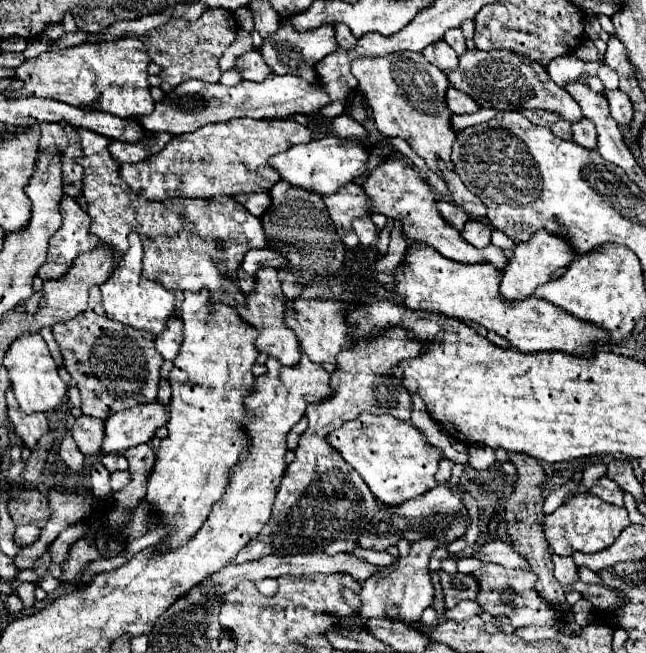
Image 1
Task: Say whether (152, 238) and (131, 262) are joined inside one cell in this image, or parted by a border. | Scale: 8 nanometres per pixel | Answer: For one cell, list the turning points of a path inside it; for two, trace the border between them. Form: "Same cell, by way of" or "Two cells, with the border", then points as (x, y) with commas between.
Two cells, with the border (118, 256), (127, 253), (128, 237), (132, 231), (135, 231), (140, 236), (144, 250), (142, 257), (143, 276), (148, 279), (157, 279), (164, 286)

